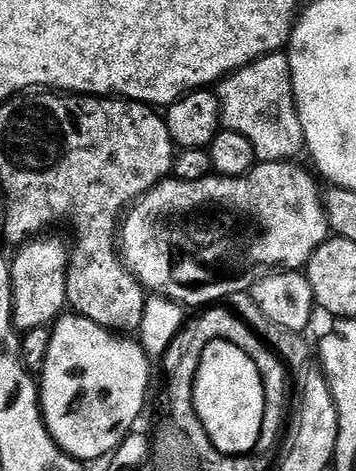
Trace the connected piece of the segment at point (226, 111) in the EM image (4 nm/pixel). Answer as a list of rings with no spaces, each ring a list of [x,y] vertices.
[[[283,51],[262,56],[247,68],[233,72],[219,81],[215,89],[220,100],[221,125],[248,138],[259,163],[291,161],[305,149],[304,131],[297,118],[292,97],[290,62]]]

